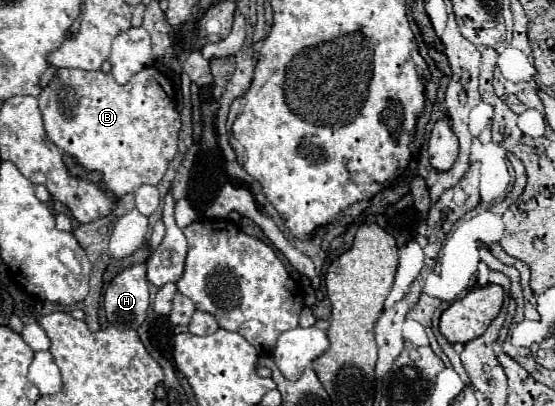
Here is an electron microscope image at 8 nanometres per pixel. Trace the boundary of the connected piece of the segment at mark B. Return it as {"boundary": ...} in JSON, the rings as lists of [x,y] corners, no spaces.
{"boundary":[[[157,66],[143,68],[127,84],[117,84],[115,78],[111,78],[111,72],[59,68],[45,92],[39,94],[39,108],[47,138],[73,156],[83,168],[101,172],[105,188],[117,198],[135,192],[143,184],[159,184],[169,162],[177,154],[181,116],[175,108],[175,88],[167,74],[163,74]]]}

